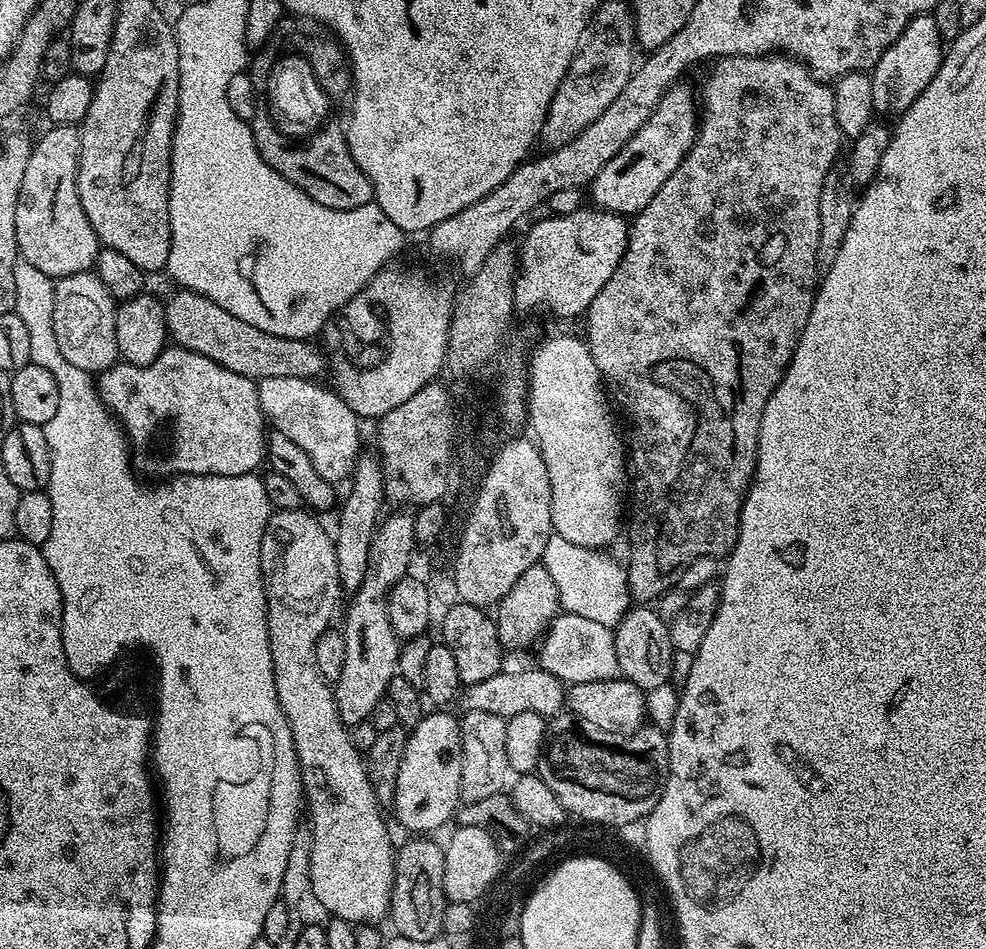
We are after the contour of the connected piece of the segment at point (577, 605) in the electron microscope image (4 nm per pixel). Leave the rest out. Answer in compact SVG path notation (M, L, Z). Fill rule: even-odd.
M553 534L546 542L543 565L550 570L550 579L558 586L558 598L563 611L570 614L582 614L582 618L591 618L593 622L602 622L602 626L612 628L619 624L624 613L630 607L628 595L628 573L625 565L620 564L609 553L594 548L583 548L566 542L566 538Z

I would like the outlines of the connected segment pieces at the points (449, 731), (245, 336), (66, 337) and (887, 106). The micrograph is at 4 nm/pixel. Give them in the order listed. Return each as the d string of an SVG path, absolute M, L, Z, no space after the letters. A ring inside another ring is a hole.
M448 710L429 711L408 732L408 741L402 754L402 766L398 766L398 786L392 799L391 807L396 808L396 820L412 834L436 834L448 819L457 815L462 803L460 787L462 786L462 738L460 737L460 721Z
M189 288L176 290L176 293L166 300L164 317L168 323L168 335L173 345L190 350L194 354L202 354L206 358L218 362L218 366L222 366L226 370L234 370L234 374L242 374L257 382L266 378L290 378L291 376L303 380L316 380L323 372L325 375L326 356L319 347L315 348L315 343L266 334L266 330L258 330L255 326L242 322L242 318L234 318L234 314L226 314L226 310L222 310L222 306L218 306L218 302L210 302L210 298L197 292L191 292Z
M95 271L79 272L59 277L55 281L54 290L54 338L58 338L58 350L62 350L62 358L70 362L70 366L78 366L78 370L89 374L99 374L117 363L120 351L118 338L114 338L114 318L118 301L102 286Z
M931 14L915 16L904 27L902 34L878 58L876 65L870 69L874 82L874 106L877 113L889 112L892 118L899 117L930 86L934 74L938 74L940 63L944 60L946 48L938 34L938 26L934 26Z

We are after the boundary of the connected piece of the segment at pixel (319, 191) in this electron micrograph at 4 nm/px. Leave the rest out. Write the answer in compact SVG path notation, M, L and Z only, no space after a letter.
M257 107L250 123L258 154L262 154L266 166L278 170L286 182L294 182L294 186L314 198L314 202L322 202L322 206L330 206L330 210L358 210L358 206L373 203L370 178L366 178L358 162L354 162L345 129L341 125L339 128L329 123L307 138L293 142L280 132L267 107Z

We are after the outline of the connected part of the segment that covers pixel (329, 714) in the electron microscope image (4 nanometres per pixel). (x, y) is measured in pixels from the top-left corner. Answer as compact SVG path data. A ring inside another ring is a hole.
M282 508L273 511L268 520L266 530L262 534L262 546L260 547L260 574L264 577L264 590L268 594L268 633L270 634L270 658L272 659L272 671L274 672L274 686L276 687L276 697L282 706L282 714L292 731L292 741L296 747L296 760L300 763L300 786L302 789L302 800L306 805L306 816L310 825L312 837L312 849L310 850L310 882L312 883L312 894L320 907L324 908L329 917L337 920L350 920L353 925L371 924L375 925L378 920L389 915L392 906L392 883L394 882L394 870L396 869L396 852L392 840L388 837L388 828L384 825L384 820L380 817L382 806L376 800L374 790L368 781L368 770L362 753L357 750L352 741L349 729L342 722L338 714L338 706L334 695L334 688L329 681L324 679L324 675L318 670L314 662L314 646L318 638L333 623L332 615L336 612L336 603L342 597L340 586L340 575L338 574L338 562L336 561L336 545L333 537L324 533L324 528L316 520L317 517L311 511L300 508Z

